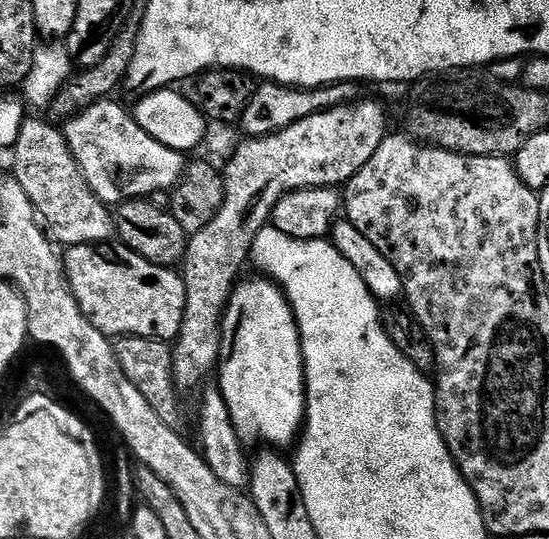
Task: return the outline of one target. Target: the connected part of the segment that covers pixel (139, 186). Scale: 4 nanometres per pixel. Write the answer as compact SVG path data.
M107 97L94 101L90 106L73 115L63 127L67 144L79 164L88 186L103 203L119 205L125 200L145 199L155 192L172 190L184 171L179 165L187 165L186 156L161 144L138 125L134 116Z

